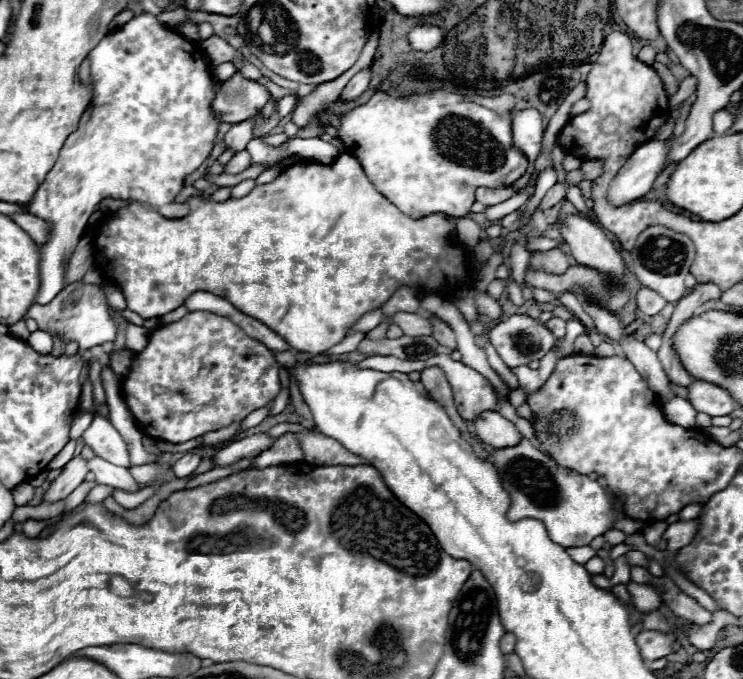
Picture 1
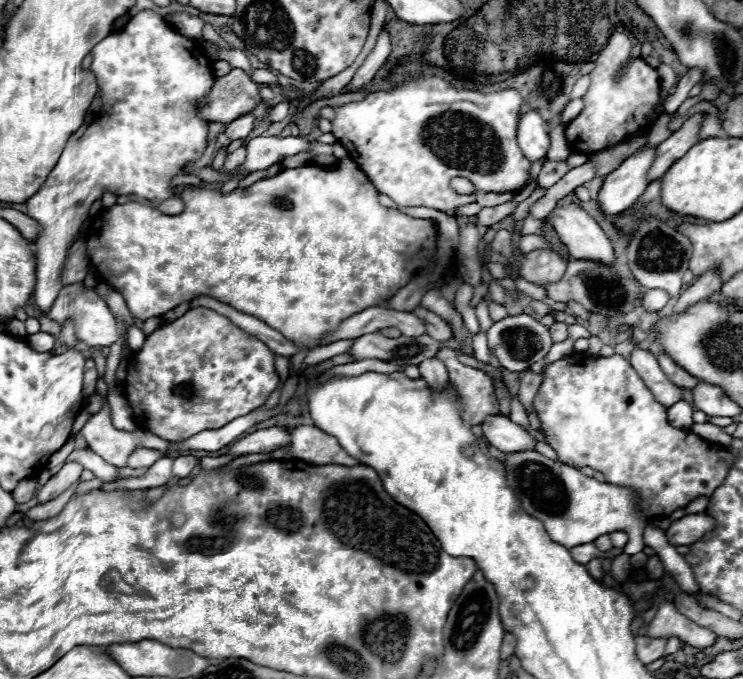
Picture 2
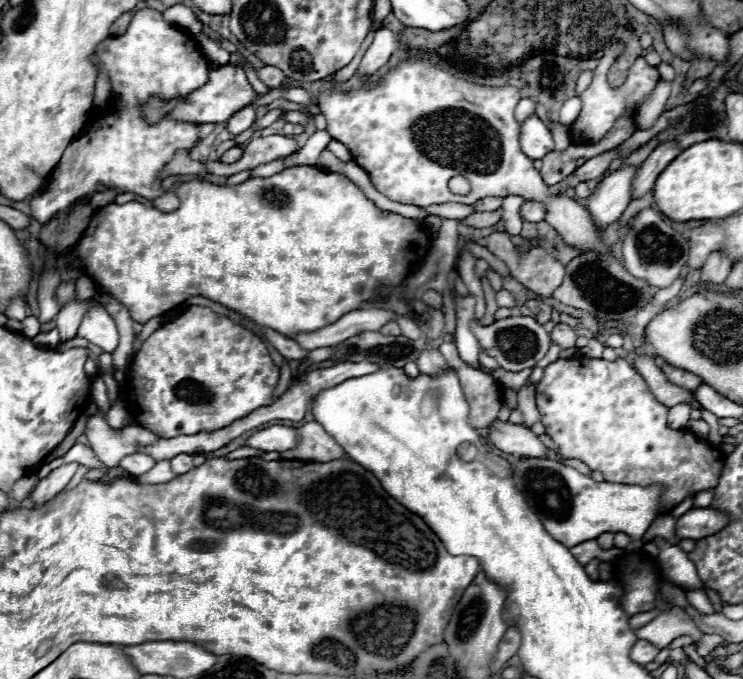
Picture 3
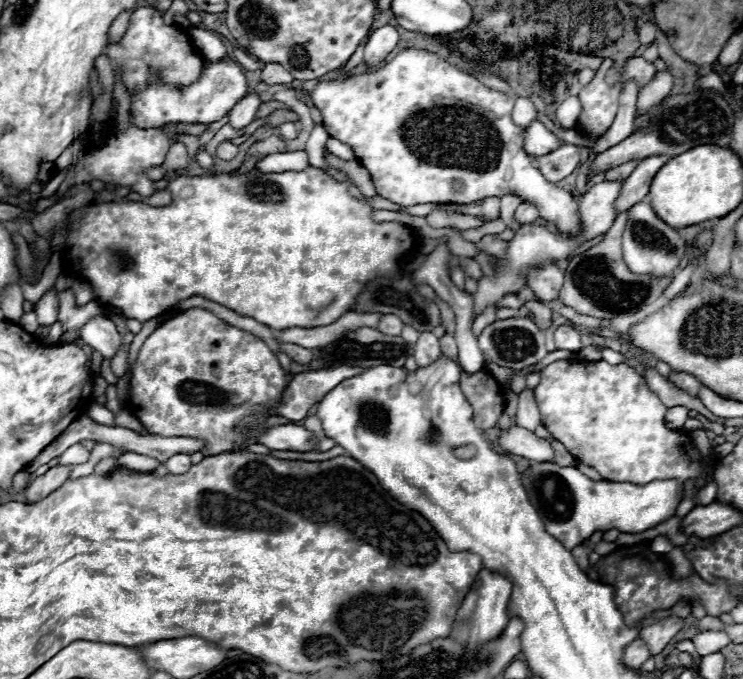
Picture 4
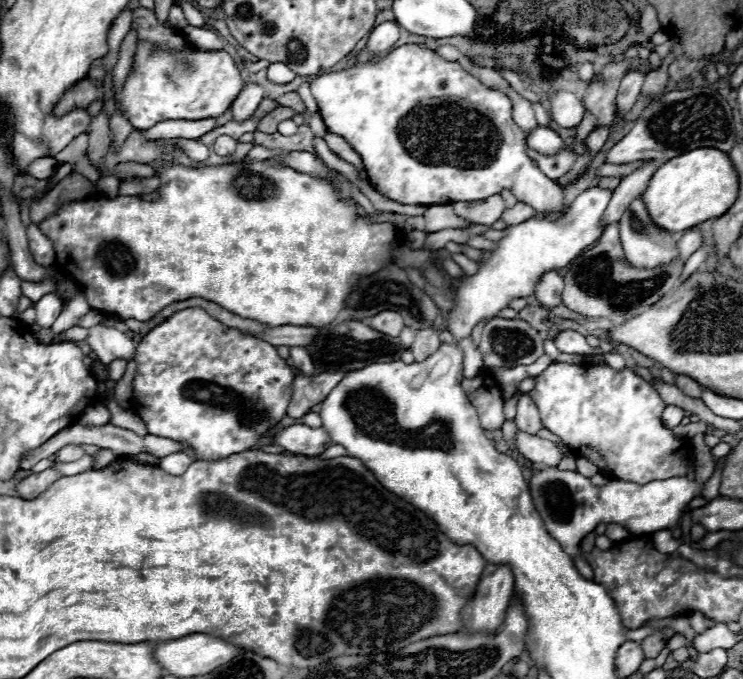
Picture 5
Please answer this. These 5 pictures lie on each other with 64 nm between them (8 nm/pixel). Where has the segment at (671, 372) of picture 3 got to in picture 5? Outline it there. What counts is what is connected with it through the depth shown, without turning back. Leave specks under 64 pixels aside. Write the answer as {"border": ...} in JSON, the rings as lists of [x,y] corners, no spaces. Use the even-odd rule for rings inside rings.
{"border":[[[682,374],[676,376],[676,386],[690,398],[700,398],[700,394],[702,394],[702,386],[696,380],[692,380],[690,376],[682,376]]]}

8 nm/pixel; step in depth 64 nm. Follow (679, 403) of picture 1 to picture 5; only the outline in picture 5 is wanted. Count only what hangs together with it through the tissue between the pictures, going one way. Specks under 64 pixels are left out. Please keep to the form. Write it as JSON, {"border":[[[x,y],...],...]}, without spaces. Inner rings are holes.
{"border":[[[666,406],[664,414],[662,414],[662,422],[668,426],[668,428],[674,428],[682,422],[684,418],[684,410],[680,410],[678,406]]]}

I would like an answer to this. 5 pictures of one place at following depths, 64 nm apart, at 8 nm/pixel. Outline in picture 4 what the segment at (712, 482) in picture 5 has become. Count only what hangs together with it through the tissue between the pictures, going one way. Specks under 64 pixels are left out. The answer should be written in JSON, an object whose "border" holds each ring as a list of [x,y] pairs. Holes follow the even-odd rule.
{"border":[[[710,482],[708,486],[700,488],[700,490],[698,490],[698,500],[700,500],[700,504],[702,504],[702,506],[712,504],[712,502],[716,500],[716,484],[714,484],[714,482]]]}

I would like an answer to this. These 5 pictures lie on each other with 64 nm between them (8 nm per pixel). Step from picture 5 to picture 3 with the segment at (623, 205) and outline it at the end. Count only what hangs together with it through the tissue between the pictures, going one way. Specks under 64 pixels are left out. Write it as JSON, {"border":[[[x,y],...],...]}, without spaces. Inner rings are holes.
{"border":[[[668,140],[662,142],[642,164],[642,168],[638,170],[636,178],[634,178],[634,194],[632,198],[640,198],[644,196],[656,182],[656,178],[660,176],[660,172],[676,158],[682,154],[682,148],[676,140]]]}

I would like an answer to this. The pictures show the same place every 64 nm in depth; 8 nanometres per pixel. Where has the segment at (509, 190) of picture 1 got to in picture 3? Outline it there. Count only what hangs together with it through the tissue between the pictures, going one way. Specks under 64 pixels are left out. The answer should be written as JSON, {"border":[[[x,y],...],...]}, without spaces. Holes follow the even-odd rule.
{"border":[[[486,196],[486,198],[480,198],[476,204],[474,204],[474,210],[476,212],[484,212],[484,210],[498,210],[502,206],[502,200],[504,198],[498,198],[498,196]]]}

